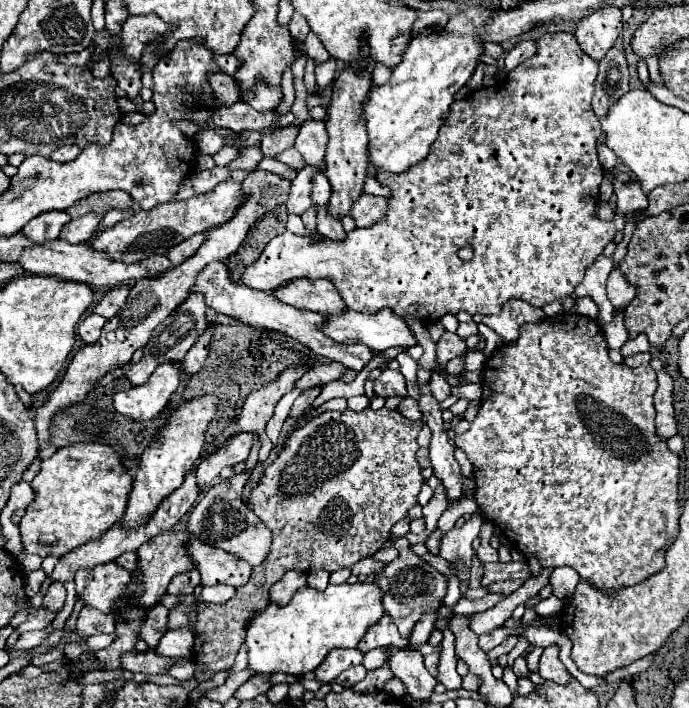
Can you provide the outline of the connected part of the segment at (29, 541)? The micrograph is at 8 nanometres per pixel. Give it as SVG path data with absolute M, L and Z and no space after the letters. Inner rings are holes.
M76 443L58 449L50 459L42 461L40 473L32 481L36 499L26 507L20 527L22 547L26 553L40 557L60 557L96 535L104 535L108 527L118 523L126 511L132 477L116 459L108 445Z

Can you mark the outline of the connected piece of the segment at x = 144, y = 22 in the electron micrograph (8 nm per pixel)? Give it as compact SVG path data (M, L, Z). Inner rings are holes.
M132 15L122 31L124 31L124 47L120 47L122 53L132 55L132 59L140 61L144 55L144 49L156 41L158 37L174 31L176 25L170 25L162 21L158 15Z

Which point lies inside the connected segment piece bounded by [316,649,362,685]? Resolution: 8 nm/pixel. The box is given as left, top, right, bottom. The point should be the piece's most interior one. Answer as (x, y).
(339, 660)

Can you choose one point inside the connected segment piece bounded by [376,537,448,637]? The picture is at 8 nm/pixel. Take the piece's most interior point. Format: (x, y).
(415, 587)

